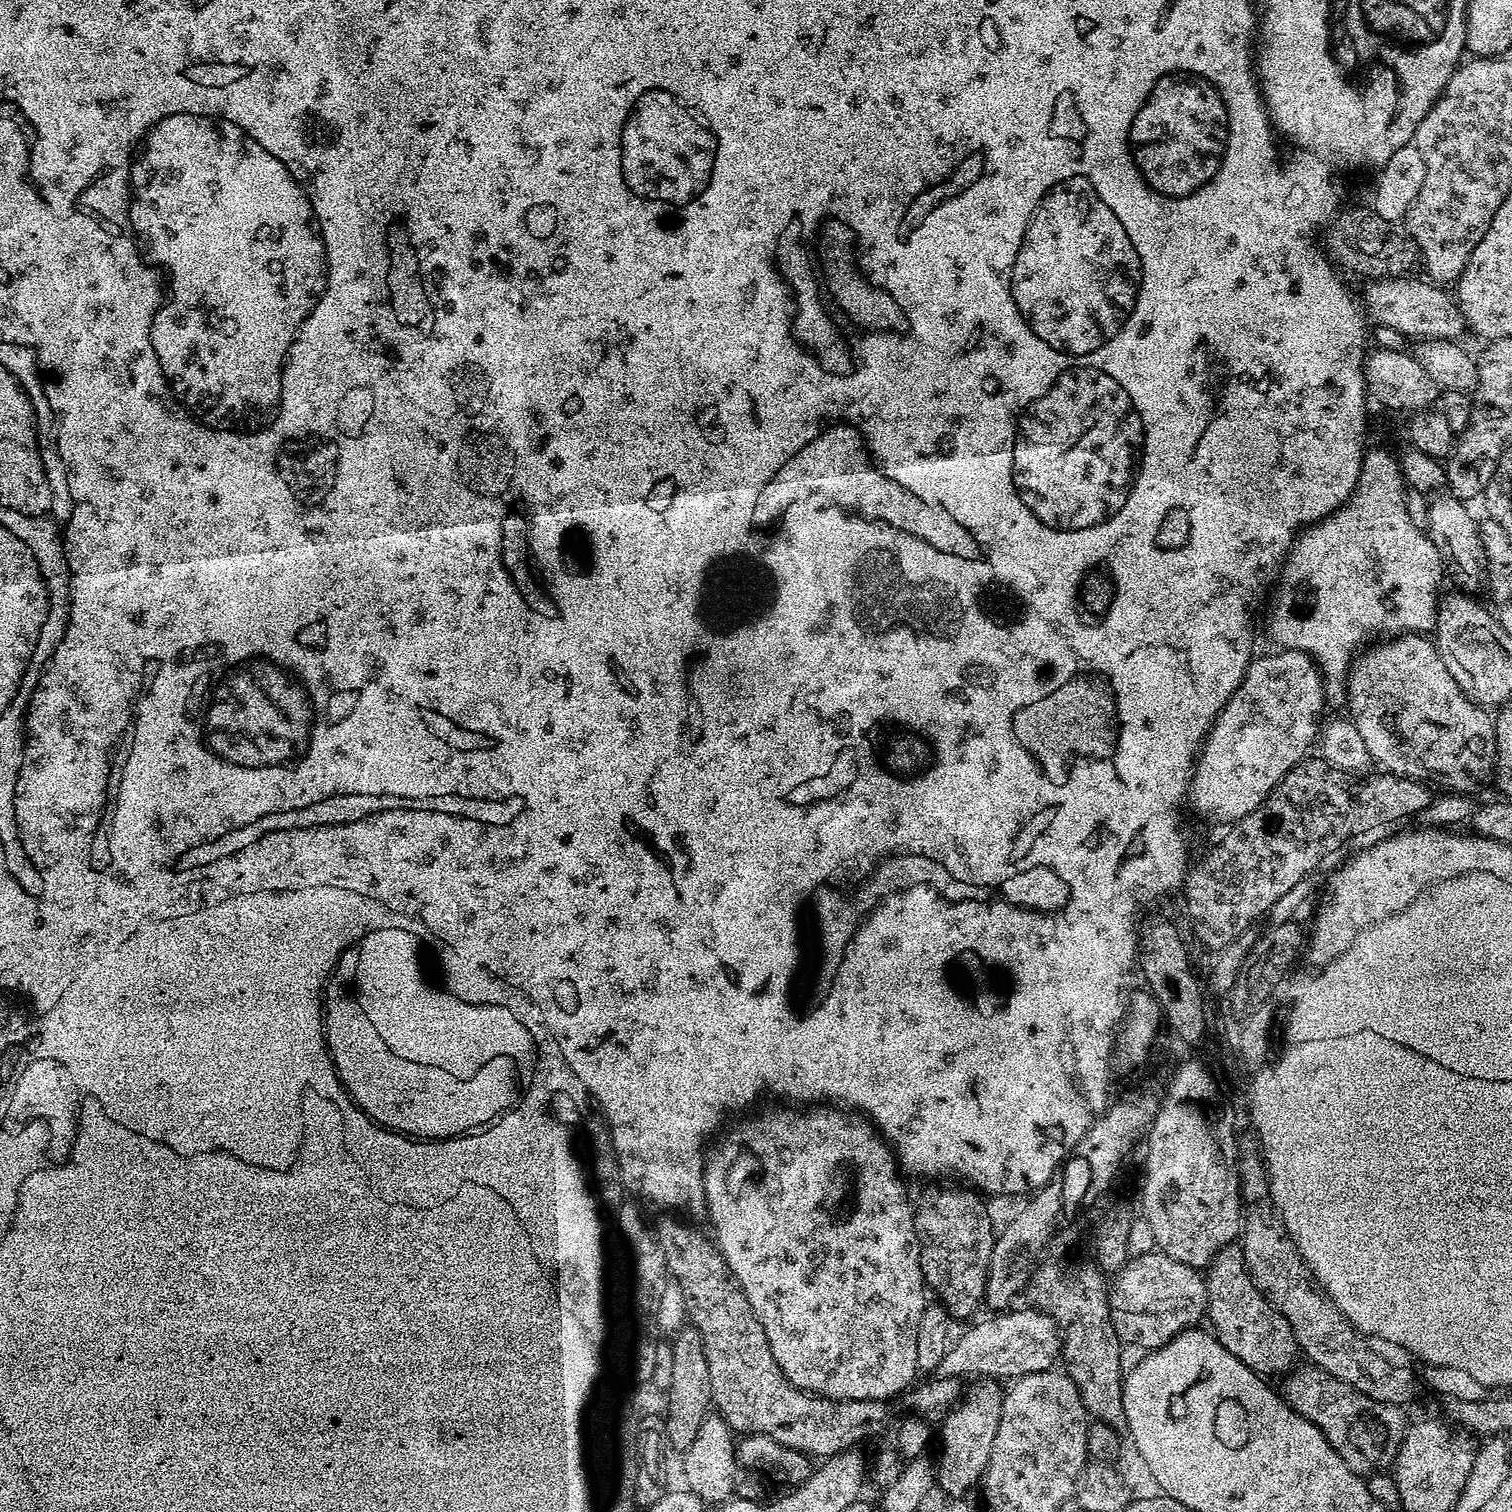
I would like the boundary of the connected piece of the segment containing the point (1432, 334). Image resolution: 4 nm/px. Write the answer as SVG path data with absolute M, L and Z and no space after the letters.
M1407 274L1373 279L1367 285L1368 304L1372 304L1370 317L1404 336L1420 336L1424 340L1459 341L1460 335L1466 332L1466 325L1455 299L1449 293L1447 296L1443 287L1427 279L1415 280L1414 277L1415 275Z

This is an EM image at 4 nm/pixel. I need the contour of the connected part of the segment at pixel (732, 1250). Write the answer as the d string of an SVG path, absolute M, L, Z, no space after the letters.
M796 1106L780 1107L784 1108L760 1112L734 1125L712 1149L707 1149L702 1160L702 1192L704 1188L704 1204L708 1207L708 1220L712 1223L710 1239L728 1267L728 1275L744 1296L748 1310L764 1336L764 1343L780 1367L780 1373L793 1388L823 1396L825 1400L887 1401L888 1396L898 1395L908 1383L913 1383L910 1356L907 1351L904 1353L904 1332L906 1336L914 1313L921 1307L920 1295L926 1292L920 1254L912 1230L914 1208L910 1200L908 1204L908 1192L900 1181L901 1169L888 1141L863 1115L848 1110L839 1112L836 1106L808 1106L805 1112L799 1112Z

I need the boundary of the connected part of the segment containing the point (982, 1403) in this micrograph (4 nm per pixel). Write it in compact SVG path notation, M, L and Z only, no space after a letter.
M976 1382L972 1389L965 1391L963 1395L961 1395L958 1403L953 1407L952 1411L948 1413L947 1416L943 1417L942 1423L944 1424L940 1428L940 1461L937 1459L934 1464L934 1480L935 1483L938 1485L940 1483L940 1488L942 1491L945 1492L943 1494L945 1497L948 1498L960 1498L963 1497L966 1492L970 1491L972 1487L979 1485L981 1483L982 1477L984 1475L984 1471L986 1470L986 1466L990 1462L990 1450L994 1446L994 1434L998 1434L998 1422L1000 1421L1000 1415L1002 1414L1002 1402L1004 1401L1004 1392L1002 1388L999 1388L999 1383L990 1382L994 1384L980 1384L984 1382Z

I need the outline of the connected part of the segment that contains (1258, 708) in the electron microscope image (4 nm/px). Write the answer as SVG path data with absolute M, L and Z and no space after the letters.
M1276 650L1273 656L1257 655L1249 664L1238 690L1234 690L1230 702L1226 702L1226 706L1216 715L1216 721L1212 723L1208 737L1200 746L1196 758L1200 772L1196 772L1196 784L1192 784L1192 800L1196 800L1196 808L1200 808L1200 812L1208 812L1208 816L1220 816L1220 820L1228 820L1228 816L1244 816L1244 812L1248 812L1248 808L1256 808L1256 804L1260 804L1260 796L1264 796L1264 792L1268 792L1268 788L1272 788L1272 784L1276 784L1276 776L1280 776L1280 772L1284 772L1285 769L1289 769L1305 759L1309 755L1308 747L1311 744L1313 747L1317 743L1318 729L1322 723L1320 711L1323 710L1324 704L1326 705L1326 681L1316 661L1307 652Z

